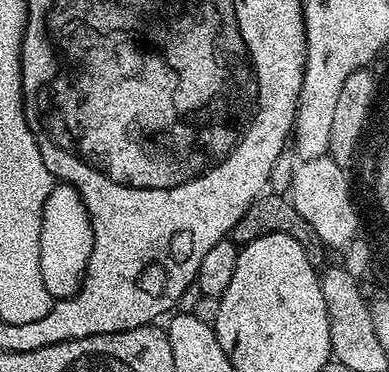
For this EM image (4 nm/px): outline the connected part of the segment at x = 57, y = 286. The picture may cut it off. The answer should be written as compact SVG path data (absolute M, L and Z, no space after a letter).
M63 182L53 185L43 204L39 258L42 262L42 276L46 290L54 300L72 297L80 291L92 252L93 226L81 196L76 188Z

